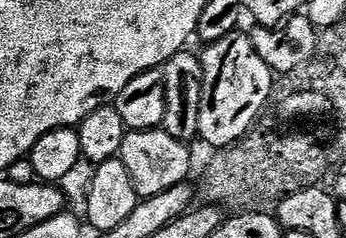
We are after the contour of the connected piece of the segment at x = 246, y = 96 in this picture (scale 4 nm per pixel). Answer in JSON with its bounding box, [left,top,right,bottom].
[199,33,275,149]

